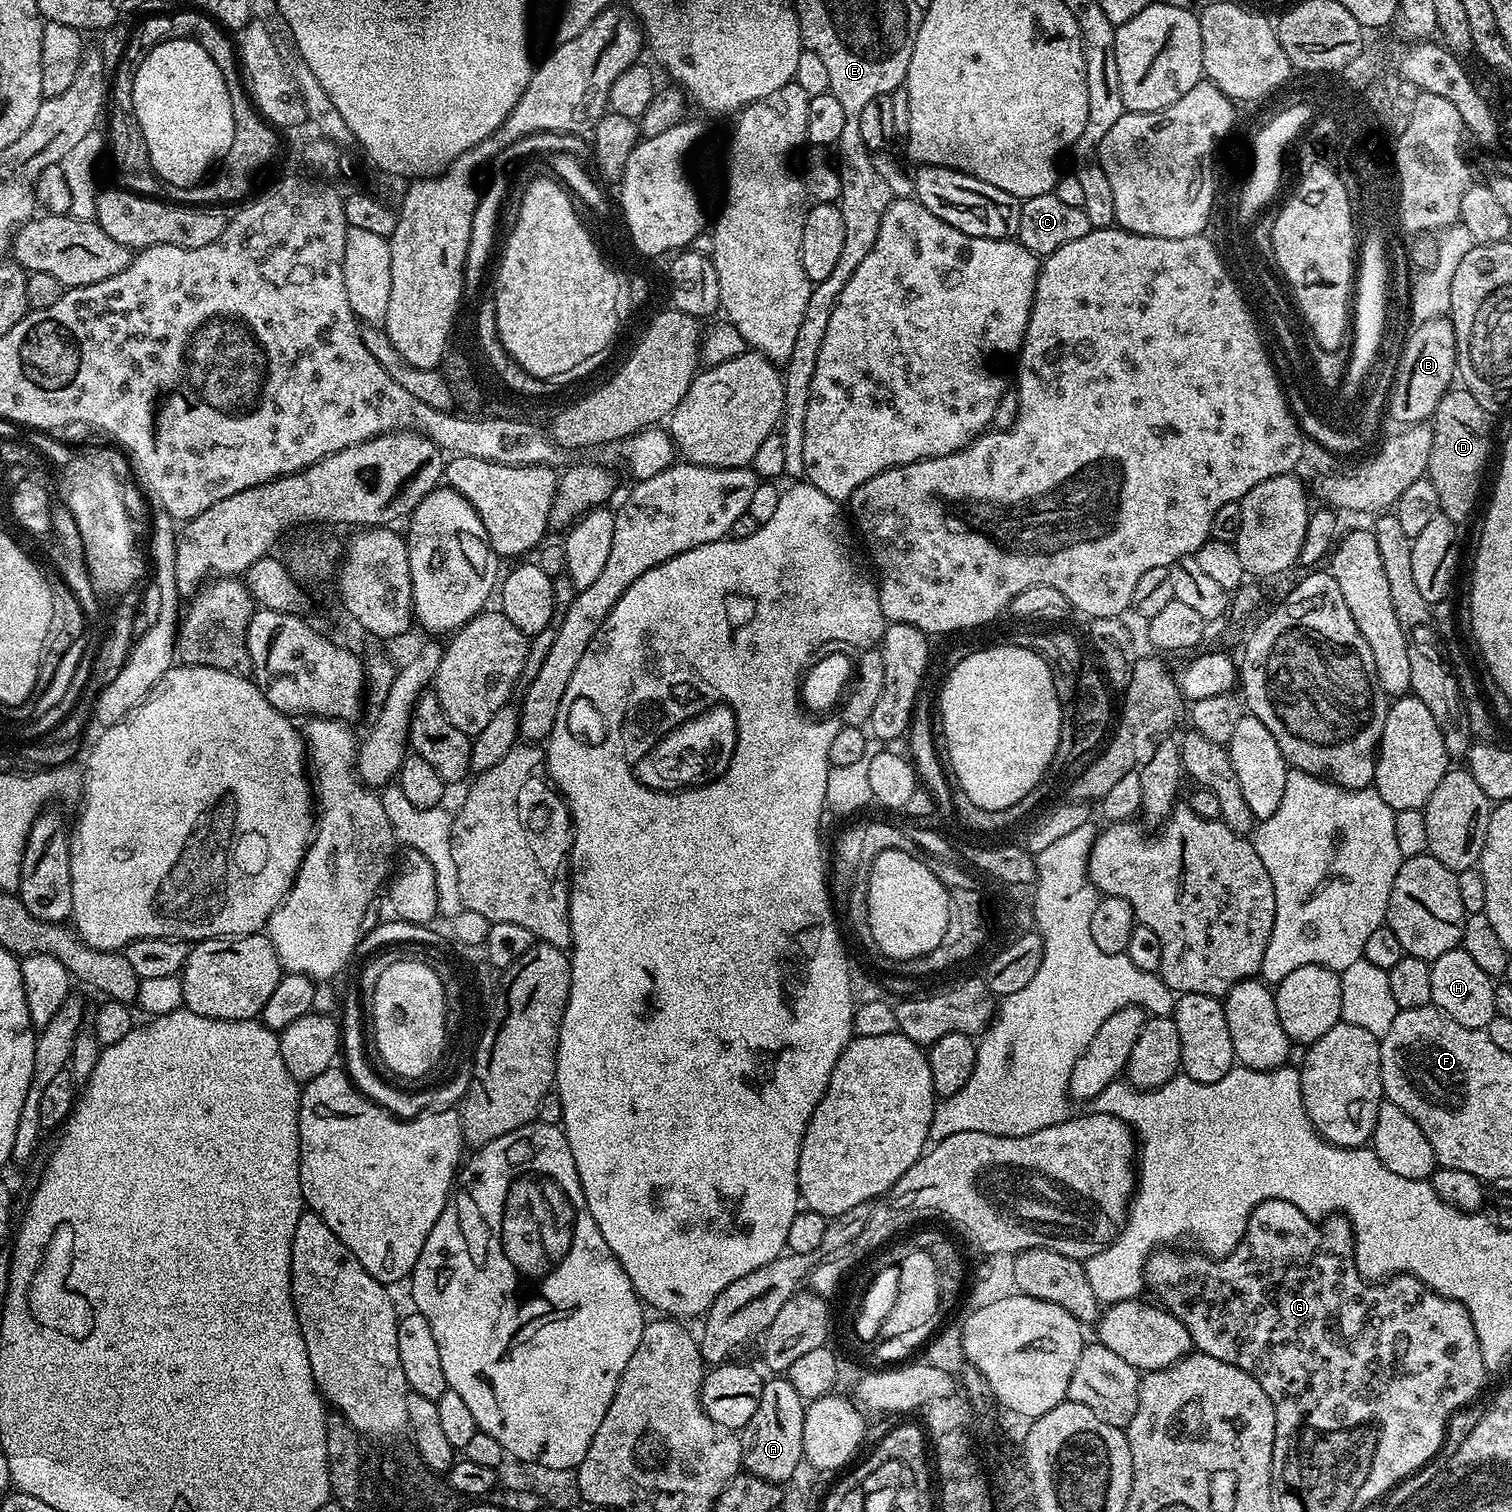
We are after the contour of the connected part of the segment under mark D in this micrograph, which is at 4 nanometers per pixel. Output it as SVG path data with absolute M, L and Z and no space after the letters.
M1463 386L1453 387L1438 402L1430 417L1432 449L1428 463L1427 479L1438 490L1438 502L1443 515L1460 526L1476 508L1480 496L1480 475L1488 464L1488 451L1492 448L1490 413L1478 406L1478 398Z

